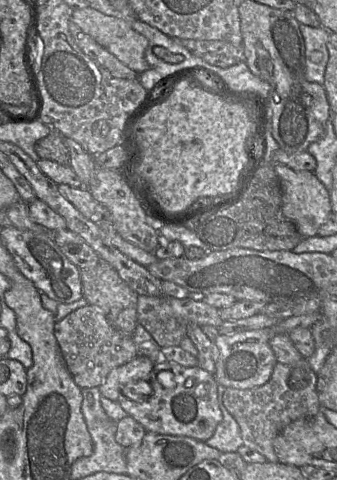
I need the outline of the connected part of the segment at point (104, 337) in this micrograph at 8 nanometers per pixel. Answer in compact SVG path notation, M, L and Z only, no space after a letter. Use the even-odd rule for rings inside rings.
M86 304L55 322L54 335L66 366L80 388L99 387L116 367L137 356L132 335L115 329L97 306Z

